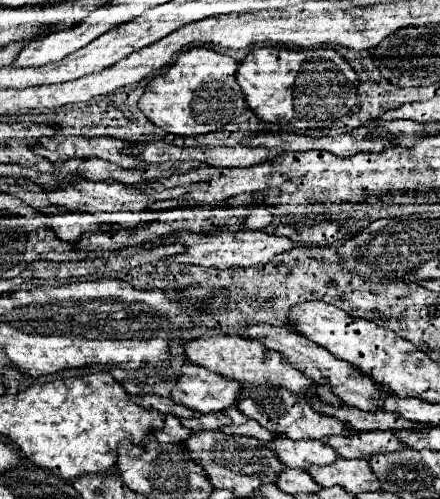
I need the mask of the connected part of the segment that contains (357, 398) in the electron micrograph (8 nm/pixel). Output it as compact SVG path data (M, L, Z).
M256 323L256 325L248 325L240 331L240 335L248 337L248 339L264 339L264 345L268 351L276 351L282 357L286 357L288 363L292 363L296 369L300 369L306 377L310 377L316 385L330 385L330 391L346 405L354 405L362 411L376 411L378 409L378 399L384 397L384 393L376 387L376 383L366 377L364 373L356 371L350 363L336 359L330 351L322 349L320 345L316 345L314 341L298 335L292 329L286 327L272 327L270 323Z

